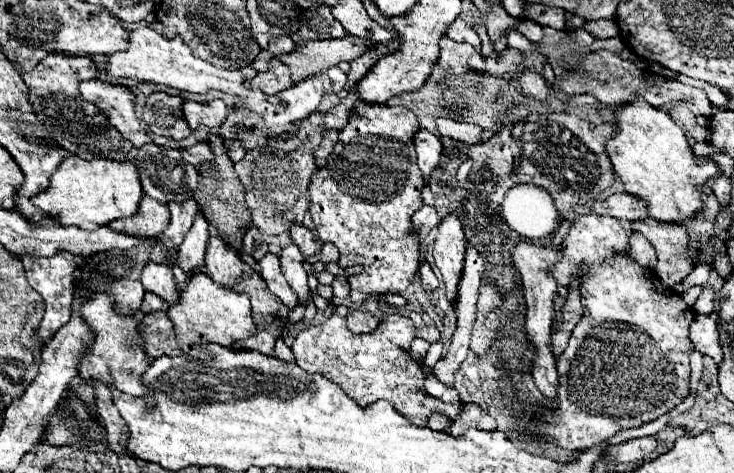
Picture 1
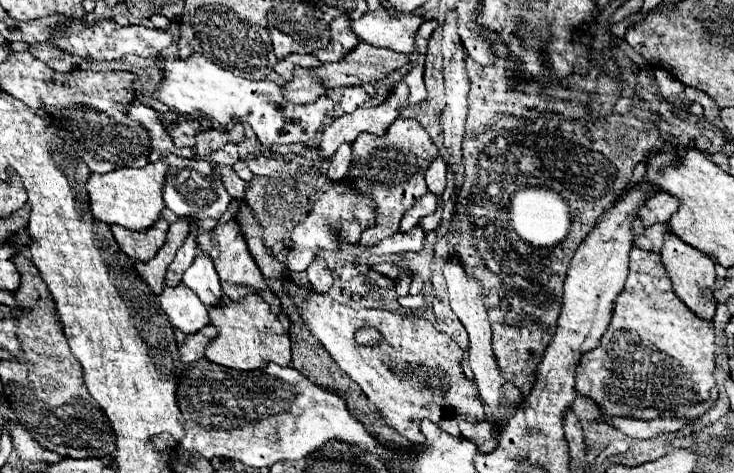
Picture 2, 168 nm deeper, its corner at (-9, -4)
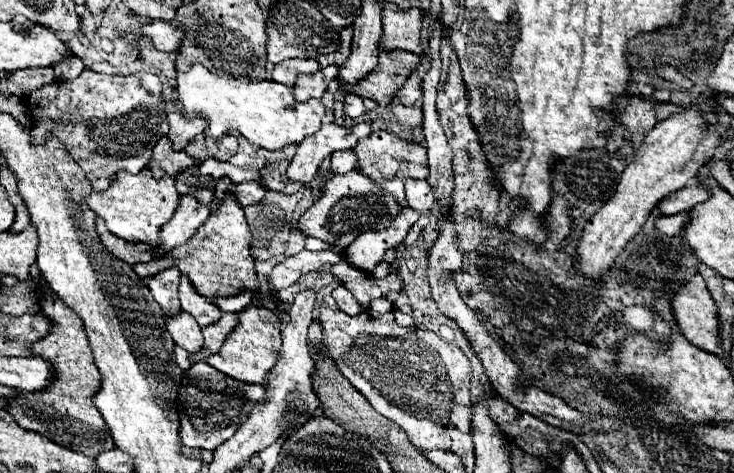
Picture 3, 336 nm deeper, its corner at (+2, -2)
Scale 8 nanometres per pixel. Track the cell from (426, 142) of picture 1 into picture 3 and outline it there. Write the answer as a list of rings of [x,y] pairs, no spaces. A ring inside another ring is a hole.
[[[405,179],[405,201],[407,207],[415,209],[421,215],[429,213],[433,207],[433,191],[429,183],[425,179]]]

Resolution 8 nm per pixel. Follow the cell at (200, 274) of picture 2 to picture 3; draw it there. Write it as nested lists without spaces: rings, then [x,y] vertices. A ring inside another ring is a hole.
[[[181,277],[181,285],[179,285],[179,301],[181,301],[181,311],[189,313],[195,317],[195,321],[199,323],[199,327],[207,327],[213,325],[221,319],[221,311],[217,311],[217,307],[213,307],[209,303],[207,297],[201,297],[193,285],[189,283],[187,277]]]

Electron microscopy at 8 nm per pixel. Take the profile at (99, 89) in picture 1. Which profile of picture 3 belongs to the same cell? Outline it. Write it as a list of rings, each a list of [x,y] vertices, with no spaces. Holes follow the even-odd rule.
[[[163,137],[157,145],[155,145],[155,151],[153,151],[153,159],[149,163],[149,169],[153,171],[153,175],[157,179],[161,179],[163,175],[179,175],[181,171],[189,169],[195,165],[195,159],[189,157],[185,151],[175,151],[173,149],[173,143]]]

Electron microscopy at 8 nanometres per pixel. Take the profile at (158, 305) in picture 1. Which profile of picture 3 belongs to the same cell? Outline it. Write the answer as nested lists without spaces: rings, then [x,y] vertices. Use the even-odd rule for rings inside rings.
[[[175,345],[174,355],[175,355],[175,362],[182,369],[184,373],[185,371],[188,371],[191,368],[192,363],[188,359],[188,353],[182,347]]]

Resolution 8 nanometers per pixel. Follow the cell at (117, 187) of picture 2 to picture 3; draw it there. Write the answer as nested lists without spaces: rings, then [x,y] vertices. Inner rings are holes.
[[[145,167],[137,175],[129,175],[127,171],[117,175],[117,179],[109,185],[107,191],[97,193],[93,191],[87,197],[87,205],[91,211],[95,211],[99,217],[105,219],[107,229],[129,241],[129,243],[147,243],[147,245],[159,245],[161,227],[173,217],[181,195],[175,189],[175,179],[165,175],[163,179],[155,179],[151,169]]]

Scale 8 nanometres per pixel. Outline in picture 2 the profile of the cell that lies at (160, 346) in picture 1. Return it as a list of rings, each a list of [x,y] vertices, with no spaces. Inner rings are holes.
[[[210,325],[186,335],[184,343],[178,343],[178,353],[180,353],[180,361],[182,363],[192,363],[204,357],[204,345],[208,345],[208,341],[216,337],[216,329],[212,329]]]

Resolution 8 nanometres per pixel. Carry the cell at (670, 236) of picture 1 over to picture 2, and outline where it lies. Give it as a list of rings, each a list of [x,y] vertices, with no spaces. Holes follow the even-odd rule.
[[[672,231],[664,235],[664,245],[662,245],[660,257],[662,257],[662,263],[664,263],[664,267],[666,267],[666,275],[668,275],[670,281],[672,281],[674,293],[676,293],[694,313],[698,313],[698,315],[704,317],[704,319],[712,319],[714,313],[716,313],[716,301],[714,301],[714,297],[712,297],[712,285],[714,285],[714,279],[716,279],[712,257],[700,253],[698,249],[692,249],[692,245],[680,241]]]

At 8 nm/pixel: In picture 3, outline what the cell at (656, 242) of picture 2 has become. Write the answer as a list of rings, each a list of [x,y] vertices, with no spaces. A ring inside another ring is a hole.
[[[677,213],[677,215],[667,215],[667,217],[659,217],[657,219],[657,229],[663,233],[663,235],[667,235],[667,237],[671,237],[671,235],[677,235],[687,223],[689,223],[689,213]]]

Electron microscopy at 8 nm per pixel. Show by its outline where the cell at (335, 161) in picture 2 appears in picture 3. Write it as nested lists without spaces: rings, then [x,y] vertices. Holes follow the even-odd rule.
[[[349,149],[349,151],[337,151],[331,155],[331,171],[333,173],[347,173],[357,169],[357,155]]]

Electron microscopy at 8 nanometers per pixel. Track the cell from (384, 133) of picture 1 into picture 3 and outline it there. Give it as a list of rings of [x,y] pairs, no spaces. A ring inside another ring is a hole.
[[[373,131],[367,139],[361,139],[355,149],[353,149],[359,157],[359,171],[365,173],[369,179],[373,179],[375,183],[379,183],[381,187],[385,187],[385,191],[389,191],[399,203],[405,201],[405,189],[403,189],[403,181],[407,177],[411,179],[427,179],[429,175],[429,165],[427,165],[427,149],[419,143],[409,143],[403,141],[387,131]]]

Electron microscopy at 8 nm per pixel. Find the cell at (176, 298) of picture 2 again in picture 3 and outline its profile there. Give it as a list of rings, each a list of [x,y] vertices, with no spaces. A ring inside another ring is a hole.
[[[179,313],[177,319],[165,319],[167,321],[167,331],[171,333],[173,341],[183,347],[187,353],[197,353],[203,347],[203,335],[201,327],[189,319],[189,315]]]

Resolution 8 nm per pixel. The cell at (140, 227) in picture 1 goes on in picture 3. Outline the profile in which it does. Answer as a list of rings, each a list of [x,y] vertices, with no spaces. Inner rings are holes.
[[[97,217],[97,233],[99,233],[99,239],[101,243],[121,261],[129,263],[129,265],[135,265],[135,263],[147,263],[151,261],[151,253],[143,253],[145,249],[149,249],[149,245],[137,245],[137,243],[125,243],[123,239],[117,239],[117,235],[113,235],[107,227],[105,227],[105,221],[101,217]]]

